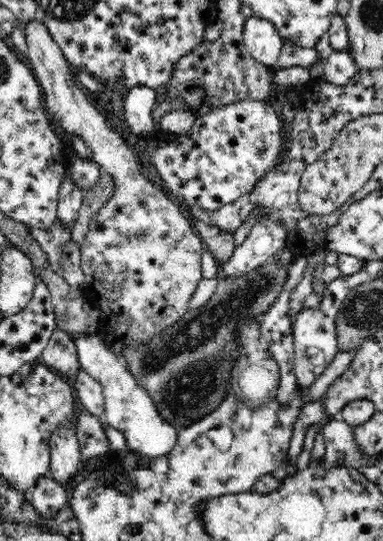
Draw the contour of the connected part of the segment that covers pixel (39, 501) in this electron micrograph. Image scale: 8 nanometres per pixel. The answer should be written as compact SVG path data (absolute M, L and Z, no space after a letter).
M45 475L27 495L27 501L31 501L41 521L53 519L69 503L69 489L63 489L51 475Z

